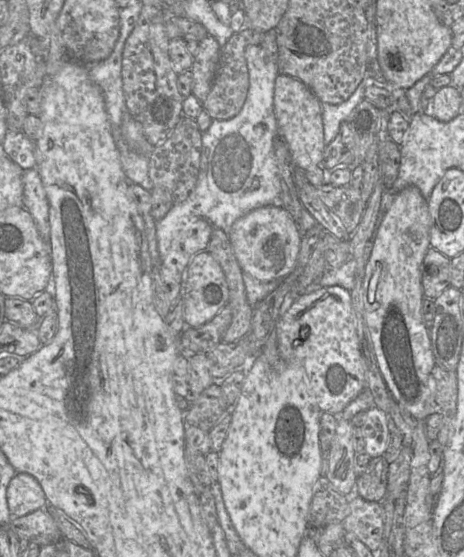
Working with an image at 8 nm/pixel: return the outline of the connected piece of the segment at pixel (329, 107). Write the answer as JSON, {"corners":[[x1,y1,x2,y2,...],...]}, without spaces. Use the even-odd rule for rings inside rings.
{"corners":[[367,74,355,92,345,102,338,105,321,103,324,143,326,146,335,139,341,124,348,119,356,106,364,100,365,88,374,84,375,79]]}

